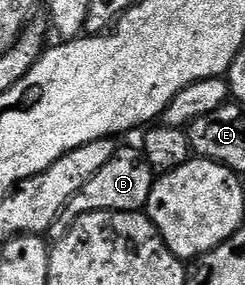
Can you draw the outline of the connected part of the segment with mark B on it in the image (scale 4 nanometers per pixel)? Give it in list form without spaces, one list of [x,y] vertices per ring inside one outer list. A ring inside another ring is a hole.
[[[119,146],[112,161],[108,161],[108,165],[104,165],[104,169],[100,169],[100,173],[96,173],[96,177],[92,177],[92,181],[88,181],[88,185],[84,185],[76,197],[72,197],[72,201],[68,201],[60,217],[50,226],[49,238],[57,241],[64,237],[77,219],[93,211],[142,211],[154,188],[155,178],[156,172],[137,146]]]

